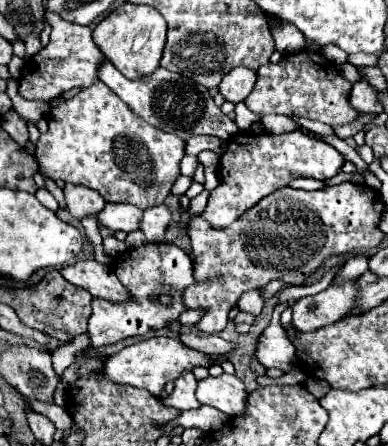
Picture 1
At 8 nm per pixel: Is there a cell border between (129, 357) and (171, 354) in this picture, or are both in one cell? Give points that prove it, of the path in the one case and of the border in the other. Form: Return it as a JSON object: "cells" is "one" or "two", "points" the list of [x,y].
{"cells":"one","points":[[160,362]]}

